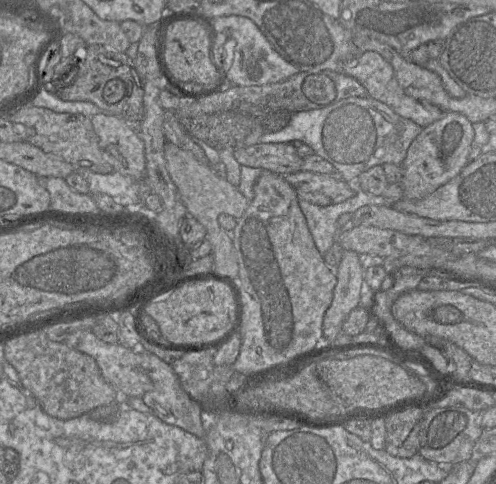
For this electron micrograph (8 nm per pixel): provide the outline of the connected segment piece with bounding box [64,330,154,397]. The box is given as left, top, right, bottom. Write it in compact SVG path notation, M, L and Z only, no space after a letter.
M77 330L69 334L64 343L72 349L85 353L97 362L103 378L120 394L143 397L154 388L152 379L137 363L137 349L130 349L119 343L107 343L100 340L92 330Z

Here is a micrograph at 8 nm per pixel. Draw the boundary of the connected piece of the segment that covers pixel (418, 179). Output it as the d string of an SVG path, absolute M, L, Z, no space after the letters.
M444 112L443 116L424 127L408 148L406 158L401 166L404 176L401 180L404 189L403 198L406 200L422 199L440 186L456 177L470 162L469 155L474 140L473 124L462 114L456 112Z

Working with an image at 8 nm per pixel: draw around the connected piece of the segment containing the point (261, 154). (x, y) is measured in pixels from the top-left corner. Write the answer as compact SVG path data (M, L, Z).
M258 143L235 148L233 155L241 166L262 168L281 176L301 171L302 161L292 143Z

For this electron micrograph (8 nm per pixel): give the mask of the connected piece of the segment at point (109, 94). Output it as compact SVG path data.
M88 45L82 62L75 61L71 68L78 66L76 81L58 92L63 101L91 102L104 113L123 118L126 122L142 122L144 119L144 80L134 67L134 60L125 53L103 45Z

